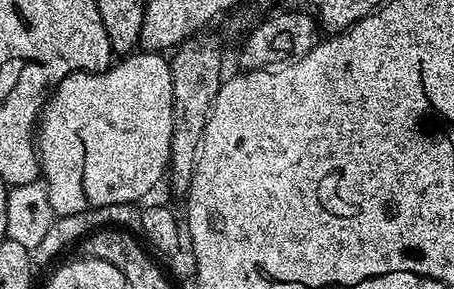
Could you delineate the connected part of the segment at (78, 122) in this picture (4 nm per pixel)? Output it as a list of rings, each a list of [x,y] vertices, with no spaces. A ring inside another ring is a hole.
[[[142,50],[136,51],[134,54],[127,54],[122,57],[120,62],[112,63],[111,67],[107,68],[103,72],[74,72],[65,77],[64,80],[53,89],[42,113],[41,119],[37,125],[37,147],[39,150],[39,159],[41,161],[41,176],[47,185],[49,190],[49,202],[53,206],[56,216],[68,216],[69,214],[81,214],[82,212],[88,212],[94,208],[100,208],[101,206],[113,206],[114,204],[135,204],[139,202],[142,196],[147,196],[155,187],[159,184],[159,179],[164,179],[165,173],[168,171],[171,162],[171,139],[173,138],[173,78],[171,77],[171,61],[166,55],[157,52],[144,52]]]

